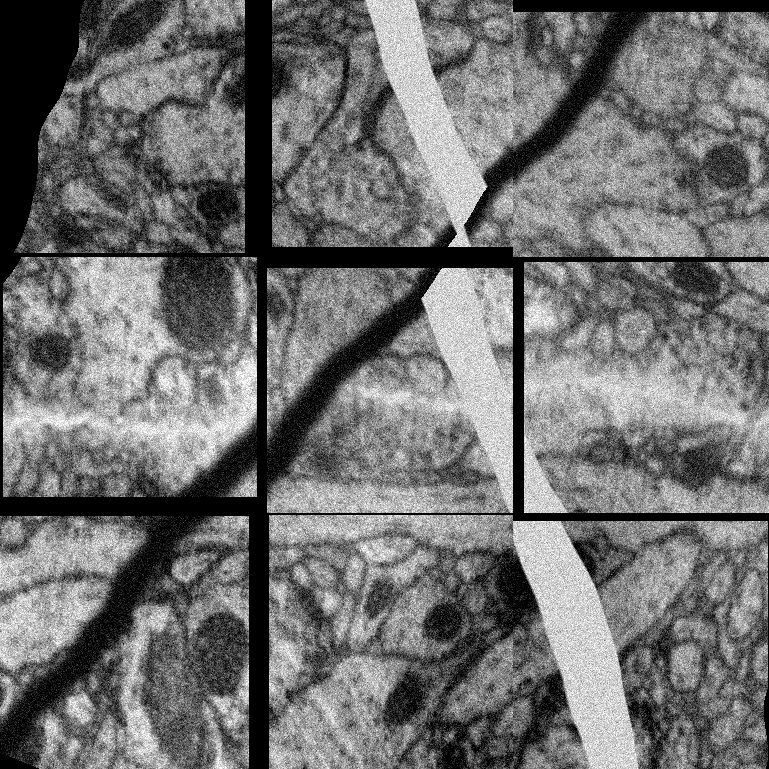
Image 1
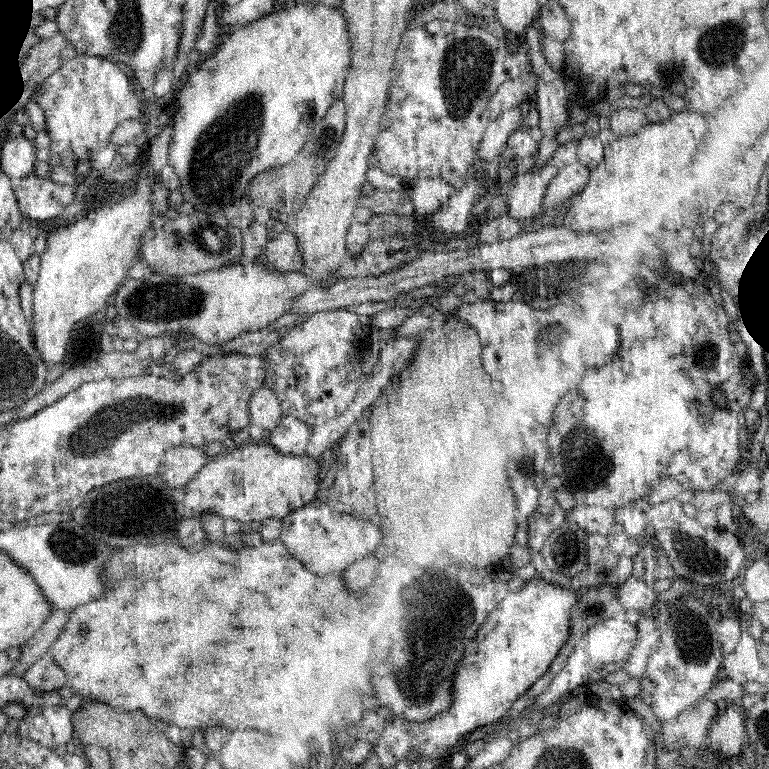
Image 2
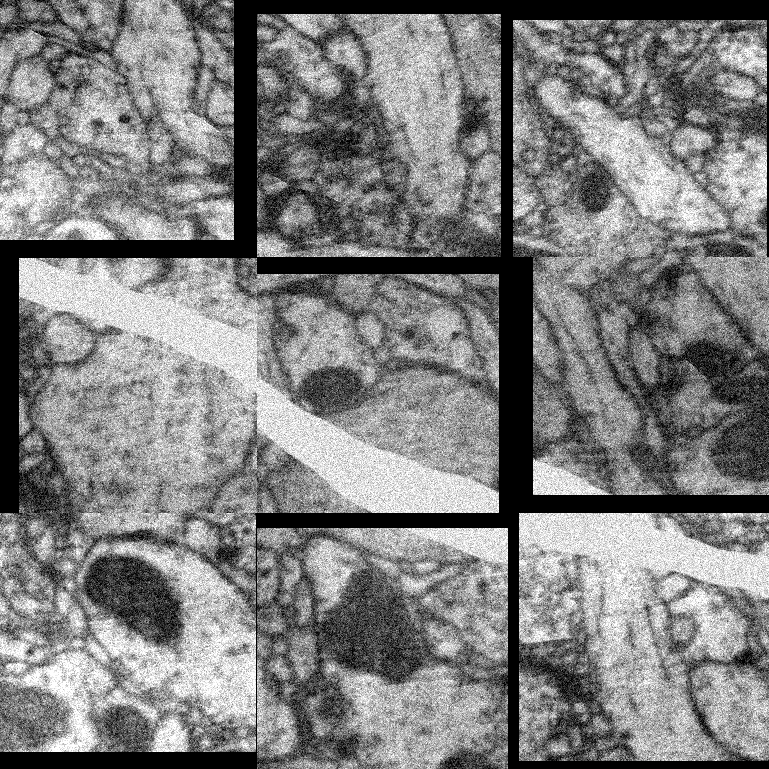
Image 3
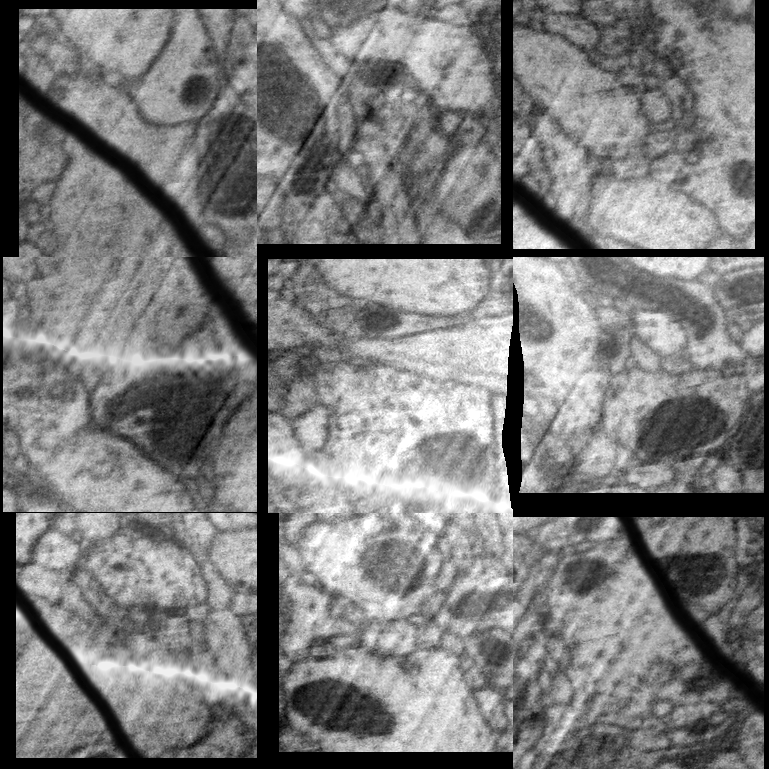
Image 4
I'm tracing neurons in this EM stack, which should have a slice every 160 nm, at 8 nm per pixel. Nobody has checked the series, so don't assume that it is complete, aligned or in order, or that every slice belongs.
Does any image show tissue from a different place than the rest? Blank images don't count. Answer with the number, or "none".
none

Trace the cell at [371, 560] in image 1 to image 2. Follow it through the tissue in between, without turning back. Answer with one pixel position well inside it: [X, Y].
[282, 255]

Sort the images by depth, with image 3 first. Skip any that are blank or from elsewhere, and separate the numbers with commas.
3, 1, 2, 4

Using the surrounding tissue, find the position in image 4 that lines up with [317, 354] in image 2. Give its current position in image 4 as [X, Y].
[151, 573]

